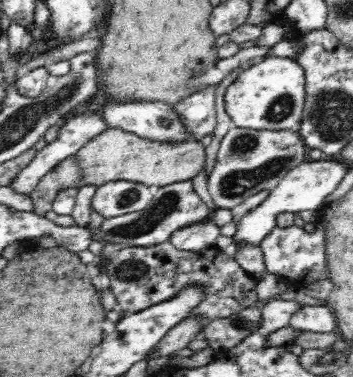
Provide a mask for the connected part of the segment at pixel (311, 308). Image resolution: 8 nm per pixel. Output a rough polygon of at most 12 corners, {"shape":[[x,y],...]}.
{"shape":[[301,305],[289,326],[297,332],[337,332],[328,305]]}

